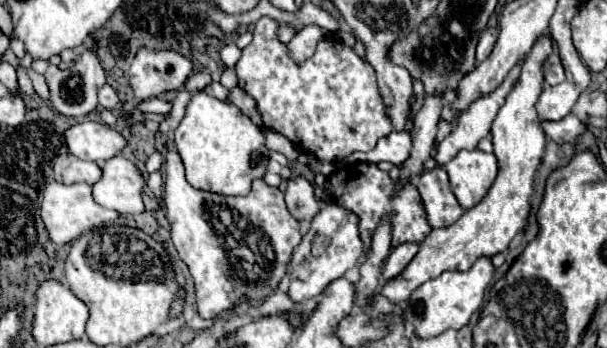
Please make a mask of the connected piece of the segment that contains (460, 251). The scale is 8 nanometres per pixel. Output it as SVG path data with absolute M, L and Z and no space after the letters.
M543 35L535 41L529 55L523 59L521 75L515 81L513 89L505 97L503 107L499 109L491 133L493 133L493 153L499 161L499 175L495 183L491 185L489 193L483 197L483 201L471 209L467 209L457 223L441 229L433 229L427 239L421 243L417 255L411 259L411 263L405 267L405 271L389 281L383 283L383 287L377 291L377 295L383 295L389 299L389 303L401 303L409 299L409 295L425 281L435 279L447 269L467 271L481 255L493 257L497 253L507 251L511 239L517 235L521 227L527 223L529 215L529 197L533 193L533 179L535 171L541 163L543 151L545 151L545 133L541 131L541 121L535 111L535 103L543 91L543 63L553 53L553 41L551 35Z

